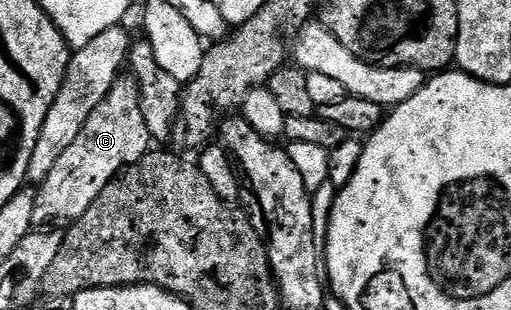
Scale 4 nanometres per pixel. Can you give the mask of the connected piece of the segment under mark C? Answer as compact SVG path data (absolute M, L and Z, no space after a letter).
M121 74L98 110L86 118L82 134L74 138L74 143L63 152L62 158L58 158L54 170L50 170L35 189L33 225L48 226L51 220L74 222L82 218L82 214L90 210L94 198L106 190L111 180L148 155L148 143L153 143L153 140L154 137L146 130L146 118L142 118L140 88L131 74Z

